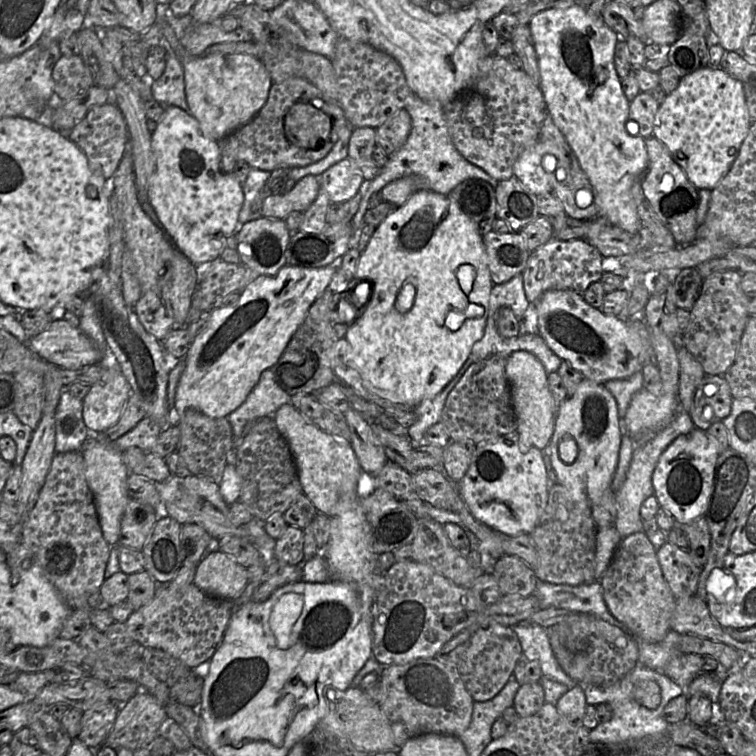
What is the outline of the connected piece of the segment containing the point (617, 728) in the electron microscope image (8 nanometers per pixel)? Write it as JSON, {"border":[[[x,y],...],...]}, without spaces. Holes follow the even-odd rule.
{"border":[[[638,662],[623,678],[608,687],[583,685],[583,690],[588,705],[609,704],[613,709],[611,720],[599,723],[589,733],[592,743],[605,743],[628,748],[635,743],[652,736],[665,736],[669,722],[663,717],[663,711],[668,702],[680,695],[684,695],[684,689],[669,678],[663,671],[656,671]],[[641,680],[654,680],[661,690],[661,702],[656,709],[649,709],[639,704],[633,694],[634,687]]]}

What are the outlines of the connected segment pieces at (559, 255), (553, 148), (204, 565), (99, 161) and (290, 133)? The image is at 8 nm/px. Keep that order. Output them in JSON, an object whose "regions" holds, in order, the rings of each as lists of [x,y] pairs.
{"regions":[[[[553,237],[529,255],[523,272],[523,285],[527,300],[535,304],[548,290],[573,290],[583,293],[588,286],[600,280],[604,257],[584,239],[562,240]]],[[[548,113],[546,114],[540,129],[539,140],[543,142],[550,141],[553,143],[553,145],[547,146],[547,152],[553,153],[557,156],[557,166],[561,168],[556,169],[554,173],[550,173],[550,184],[552,186],[553,193],[562,203],[566,215],[582,221],[593,220],[599,216],[599,209],[596,204],[597,192],[589,182],[585,173],[582,171],[577,157],[565,136],[555,125],[553,119]]],[[[221,550],[205,554],[193,581],[204,593],[229,601],[239,598],[249,582],[247,569]]],[[[107,102],[92,108],[67,136],[82,151],[95,173],[100,173],[106,180],[113,179],[126,153],[128,141],[125,118],[114,103]]],[[[295,103],[284,118],[287,140],[303,149],[319,149],[329,138],[331,119],[310,103]]]]}

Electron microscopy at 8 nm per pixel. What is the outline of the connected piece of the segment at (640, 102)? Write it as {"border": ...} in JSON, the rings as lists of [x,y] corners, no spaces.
{"border":[[[639,92],[630,102],[626,122],[628,133],[633,136],[639,135],[644,139],[654,136],[654,121],[659,105],[650,92]]]}

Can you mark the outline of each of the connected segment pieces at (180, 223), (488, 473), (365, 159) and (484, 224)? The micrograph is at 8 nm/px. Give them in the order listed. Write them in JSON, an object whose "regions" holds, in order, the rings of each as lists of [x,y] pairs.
{"regions":[[[[175,106],[164,107],[164,114],[156,131],[152,134],[155,169],[150,179],[149,202],[153,206],[163,230],[172,244],[195,266],[212,262],[220,257],[227,239],[237,232],[239,212],[244,195],[242,184],[232,173],[221,169],[220,142],[204,135],[196,119]]],[[[516,430],[495,441],[476,445],[469,468],[459,482],[459,494],[474,518],[492,530],[509,536],[531,534],[546,505],[548,489],[543,452],[525,445]]],[[[356,127],[353,129],[348,146],[348,158],[362,174],[364,181],[371,182],[380,169],[373,161],[373,150],[376,146],[376,129]]],[[[467,179],[447,196],[474,222],[481,235],[493,230],[497,201],[495,188],[490,183]]]]}

